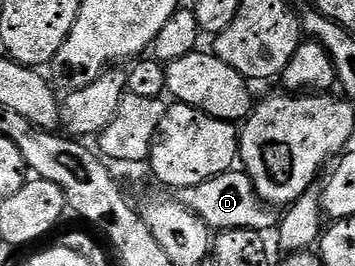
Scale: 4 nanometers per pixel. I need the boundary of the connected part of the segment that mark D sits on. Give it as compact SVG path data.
M230 170L211 178L207 182L199 182L199 186L178 188L175 199L187 206L211 230L235 230L246 228L265 234L276 229L279 223L279 212L255 190L249 175L243 170Z

